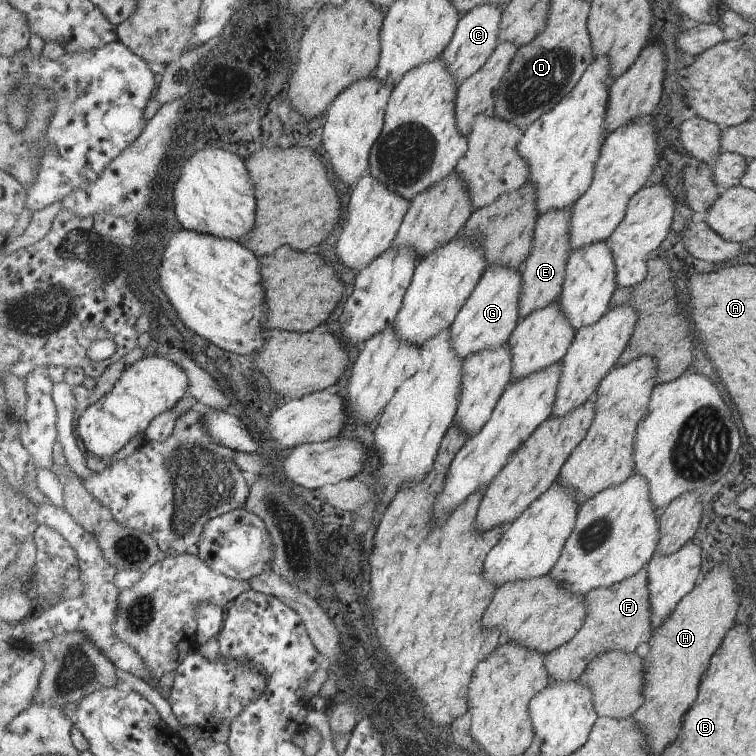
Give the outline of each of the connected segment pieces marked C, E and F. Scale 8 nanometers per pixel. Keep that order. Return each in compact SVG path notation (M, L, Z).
M485 4L475 7L464 14L459 21L454 39L451 40L449 46L441 54L447 60L447 68L450 69L451 76L455 76L459 83L479 72L489 62L495 51L498 50L500 45L499 30L502 27L505 7L505 5L501 4Z
M573 207L547 212L538 218L531 254L522 267L523 294L522 302L519 303L519 312L522 313L521 320L531 316L533 312L555 303L562 295L563 285L566 283L567 265L573 252L573 248L571 248Z
M643 567L635 576L613 586L597 588L586 595L590 605L586 623L569 642L546 654L550 684L580 680L594 658L611 650L634 653L639 644L649 643L654 634L654 617L651 612L650 570Z

